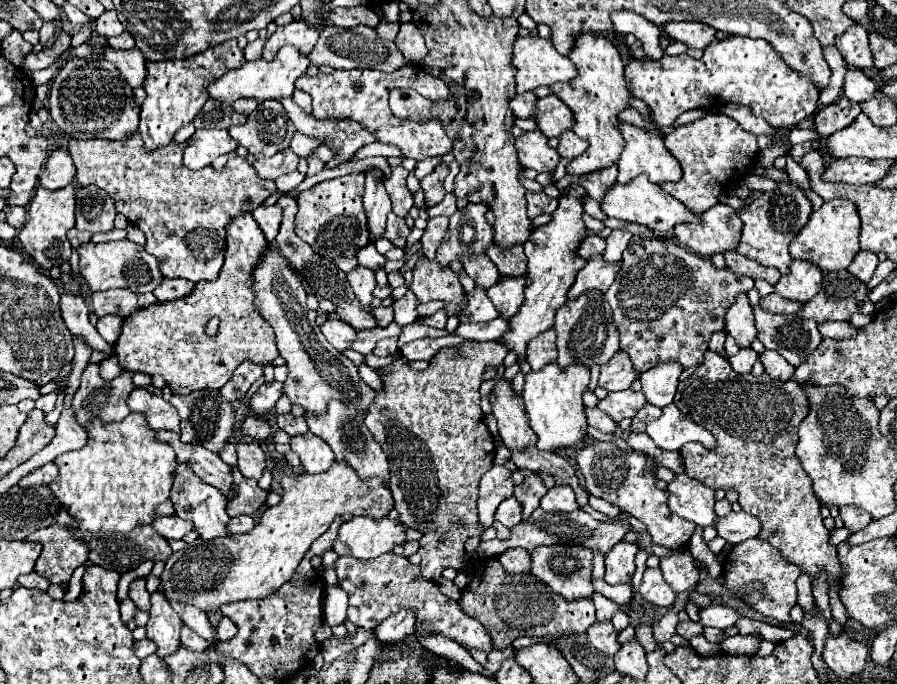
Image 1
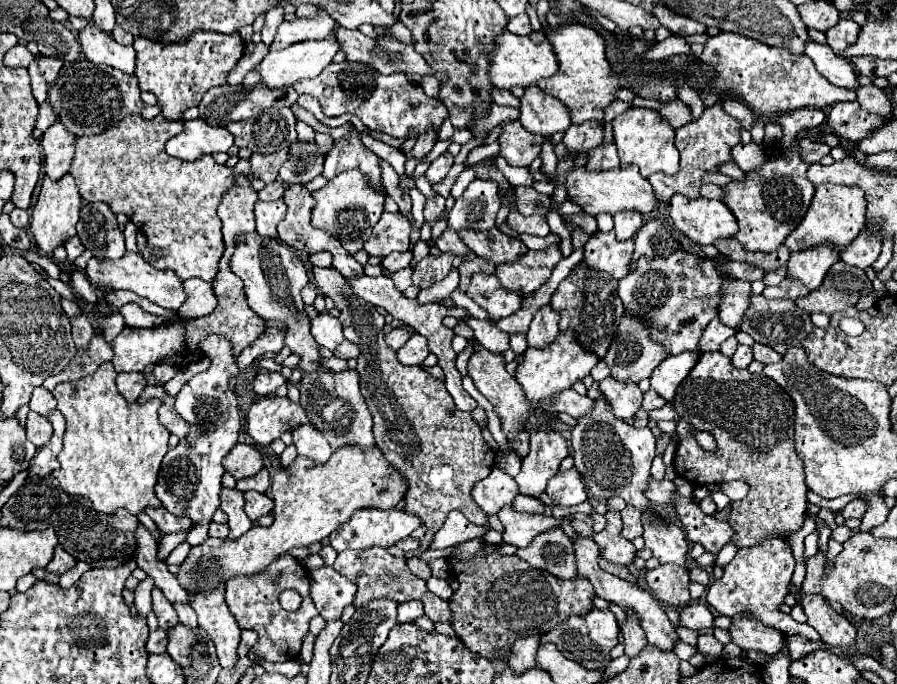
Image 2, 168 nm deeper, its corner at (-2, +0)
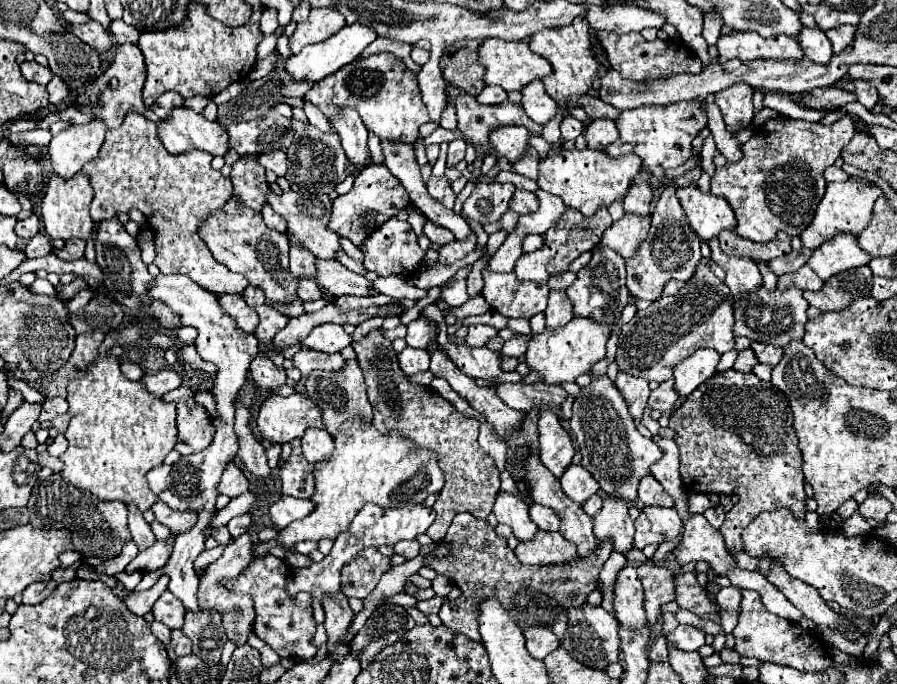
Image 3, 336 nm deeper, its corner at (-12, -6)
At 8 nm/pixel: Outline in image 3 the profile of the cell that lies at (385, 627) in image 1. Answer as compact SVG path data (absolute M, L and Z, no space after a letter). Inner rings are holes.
M435 596L435 598L431 598L431 600L421 600L421 602L417 602L415 608L417 608L419 612L423 612L425 616L429 616L429 614L439 614L439 608L441 608L443 602L445 602L443 598Z

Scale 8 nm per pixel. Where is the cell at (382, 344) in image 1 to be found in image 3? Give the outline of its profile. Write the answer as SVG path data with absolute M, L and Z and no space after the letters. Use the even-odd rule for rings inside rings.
M421 318L421 320L415 320L415 322L411 322L411 324L407 326L405 342L407 342L407 346L411 346L411 348L427 348L429 342L433 340L435 332L437 332L435 324L431 324L431 322L427 322L427 320Z

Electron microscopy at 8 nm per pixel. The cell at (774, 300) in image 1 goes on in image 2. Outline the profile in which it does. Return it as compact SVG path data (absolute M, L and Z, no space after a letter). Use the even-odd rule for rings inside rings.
M791 278L783 280L779 286L767 286L767 288L763 290L763 296L765 296L765 298L787 298L787 300L797 300L797 298L807 296L807 294L809 294L809 290L803 288L803 286L799 284L799 280L791 280Z

